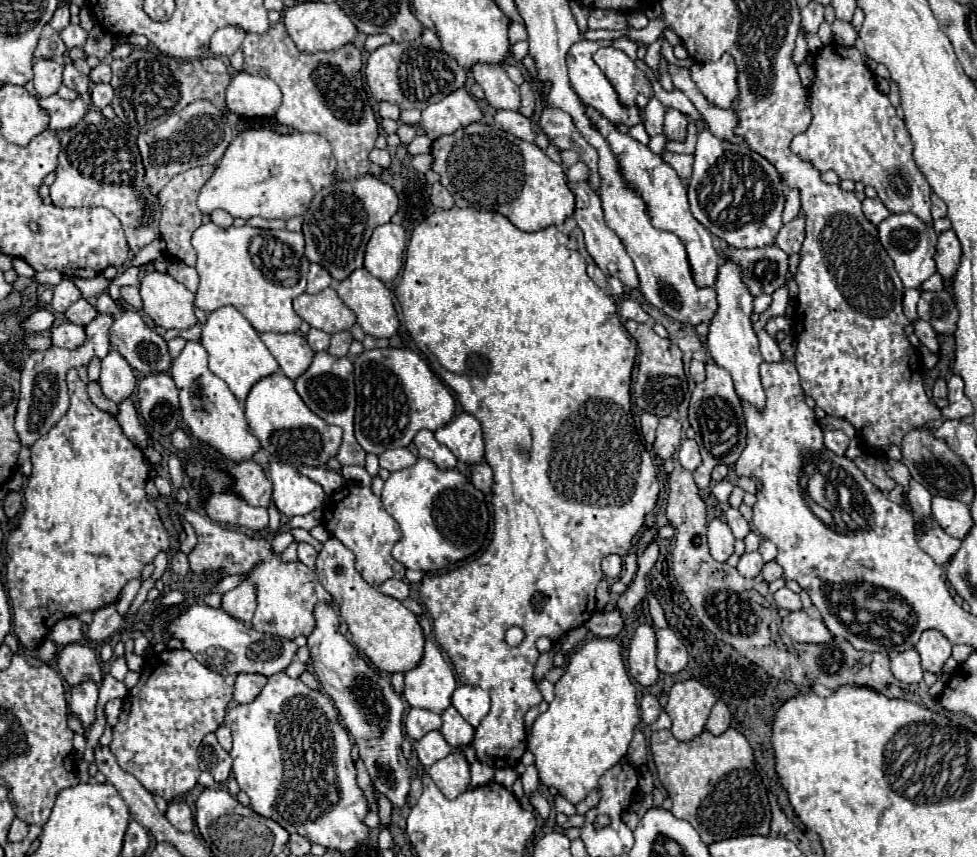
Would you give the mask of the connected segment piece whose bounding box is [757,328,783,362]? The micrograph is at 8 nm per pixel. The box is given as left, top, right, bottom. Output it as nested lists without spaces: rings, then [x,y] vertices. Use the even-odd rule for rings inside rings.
[[[761,328],[761,330],[757,332],[757,338],[759,338],[759,350],[761,350],[761,356],[763,356],[763,360],[765,360],[765,362],[783,360],[781,352],[779,352],[779,348],[777,348],[775,338],[771,338],[771,336],[767,334],[767,330],[765,330],[765,328]]]

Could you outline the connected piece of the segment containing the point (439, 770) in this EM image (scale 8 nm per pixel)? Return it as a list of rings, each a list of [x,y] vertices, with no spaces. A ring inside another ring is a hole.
[[[451,752],[447,758],[435,762],[429,770],[429,776],[435,780],[437,788],[449,798],[457,798],[469,788],[471,772],[465,756],[461,752]]]

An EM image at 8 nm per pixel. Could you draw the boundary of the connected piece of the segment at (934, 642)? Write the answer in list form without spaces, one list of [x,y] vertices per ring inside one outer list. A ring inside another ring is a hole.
[[[925,630],[915,650],[921,656],[921,666],[927,672],[941,676],[941,668],[945,660],[951,656],[951,642],[937,630]]]

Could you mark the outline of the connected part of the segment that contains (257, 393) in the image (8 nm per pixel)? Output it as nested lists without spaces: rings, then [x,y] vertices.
[[[283,372],[265,376],[251,388],[245,398],[245,418],[249,432],[261,442],[261,448],[271,456],[279,456],[285,464],[301,462],[305,466],[325,468],[327,460],[335,456],[343,436],[341,428],[329,426],[305,406],[293,388],[293,380],[289,380]]]

